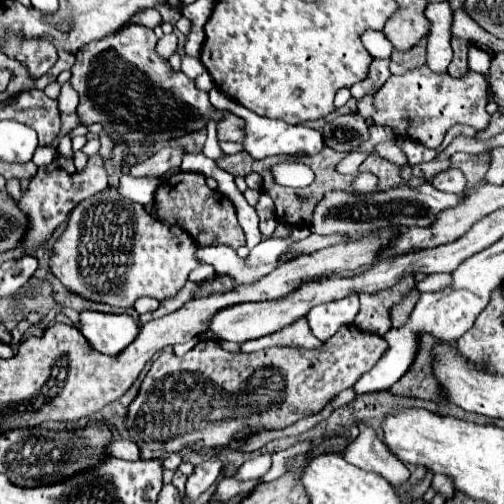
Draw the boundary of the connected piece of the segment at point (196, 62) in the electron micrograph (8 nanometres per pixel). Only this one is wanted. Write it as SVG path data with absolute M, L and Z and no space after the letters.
M184 57L182 59L182 71L190 77L190 79L196 79L198 75L202 75L204 71L206 71L206 67L202 65L202 61L200 59L194 59L194 57Z

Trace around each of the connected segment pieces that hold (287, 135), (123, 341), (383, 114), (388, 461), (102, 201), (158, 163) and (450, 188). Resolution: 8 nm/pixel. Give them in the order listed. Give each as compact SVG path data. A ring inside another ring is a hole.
M216 87L210 91L210 103L216 109L230 111L230 113L234 113L240 119L246 121L246 127L244 127L246 141L242 145L244 145L244 151L248 151L254 159L266 159L266 157L272 157L272 155L314 155L314 153L320 153L322 147L324 147L320 131L304 127L304 125L286 125L284 121L274 121L274 119L258 117L256 113L250 113L250 109L242 107L230 95L218 91Z
M96 311L80 313L80 331L96 351L110 357L120 355L138 335L134 317Z
M426 65L412 69L404 75L390 77L384 87L374 95L376 113L374 125L386 125L396 137L411 139L424 146L442 141L446 131L456 123L466 123L476 129L484 129L490 121L486 105L490 101L490 85L483 75L468 71L464 77L450 77L448 73L434 73Z
M358 421L360 435L348 445L344 457L348 463L362 467L366 471L374 471L390 481L394 487L400 487L408 481L410 473L400 459L396 459L386 445L378 439L376 431L370 429L364 421Z
M106 187L104 191L94 193L92 197L80 201L70 219L66 229L58 237L52 247L50 255L50 271L60 283L74 295L94 303L106 303L110 307L132 307L138 297L154 297L158 301L176 295L188 279L188 273L198 267L194 261L194 241L192 237L180 229L178 225L168 225L156 221L140 203L124 199L118 195L114 187Z
M162 147L154 155L150 155L144 163L134 165L130 175L134 175L134 177L162 177L170 169L180 167L182 155L184 155L184 151L180 147L174 147L174 149Z
M450 167L450 169L446 169L446 171L436 173L436 175L432 177L432 181L428 183L432 183L432 185L434 185L436 189L440 189L440 191L460 195L460 193L464 191L466 179L464 179L464 175L462 175L458 169L452 169L452 167Z

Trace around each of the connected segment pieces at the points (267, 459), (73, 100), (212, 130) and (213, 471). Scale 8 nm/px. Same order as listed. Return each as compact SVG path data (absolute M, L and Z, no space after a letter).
M262 453L262 455L254 457L254 459L248 459L248 461L238 469L238 473L236 473L234 477L240 479L240 481L242 481L242 479L250 479L250 477L262 477L262 475L268 473L270 465L272 465L272 453Z
M62 83L58 105L60 105L60 113L74 113L76 111L78 93L74 93L74 87L70 83Z
M208 125L208 139L206 139L206 145L202 147L202 153L206 157L212 157L214 161L220 159L224 153L220 151L218 147L218 139L216 139L216 125Z
M210 457L210 459L198 463L198 465L194 467L194 473L188 477L184 503L196 499L196 497L198 497L200 493L204 493L210 485L214 485L214 481L218 479L220 473L222 473L222 461L220 461L220 457Z

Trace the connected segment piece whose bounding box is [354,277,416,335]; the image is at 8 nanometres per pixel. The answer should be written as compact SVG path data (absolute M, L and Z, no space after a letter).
M404 277L390 289L378 291L374 295L360 295L360 313L356 315L354 325L358 329L384 335L386 329L392 327L390 309L398 305L414 289L414 285L414 277Z

